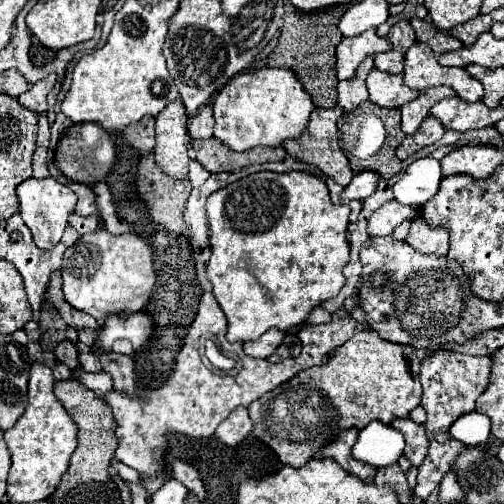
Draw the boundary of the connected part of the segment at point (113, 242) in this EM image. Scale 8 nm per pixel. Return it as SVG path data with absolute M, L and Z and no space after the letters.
M97 229L95 233L89 233L89 235L81 237L77 241L77 245L73 245L73 247L69 247L65 251L61 275L63 275L65 299L75 309L89 313L97 321L105 321L105 315L119 315L119 313L123 313L123 317L125 317L125 315L131 315L133 311L141 311L143 305L149 301L151 289L155 285L153 251L145 243L145 239L141 239L139 235L125 233L125 235L115 237L109 231L105 231L105 229Z

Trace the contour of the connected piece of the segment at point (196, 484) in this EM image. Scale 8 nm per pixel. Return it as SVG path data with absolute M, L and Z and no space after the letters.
M177 459L177 461L173 463L173 477L175 477L177 481L181 481L187 489L191 489L201 501L205 499L203 483L201 483L201 479L199 479L197 469L195 469L191 463L185 463L185 461Z

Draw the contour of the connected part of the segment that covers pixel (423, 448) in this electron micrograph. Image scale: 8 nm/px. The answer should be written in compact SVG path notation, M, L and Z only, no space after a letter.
M395 419L391 423L391 427L399 429L403 433L403 437L405 437L405 453L403 455L413 465L419 467L427 455L427 445L429 445L427 435L425 435L425 427L411 421L411 419Z

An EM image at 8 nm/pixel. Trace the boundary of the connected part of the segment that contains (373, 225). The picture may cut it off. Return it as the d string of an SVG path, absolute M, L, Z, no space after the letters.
M395 199L381 205L369 219L369 235L371 237L385 237L385 235L391 235L393 229L403 223L405 219L415 219L419 215L419 207L413 207L413 205L403 205L403 203L397 203Z

